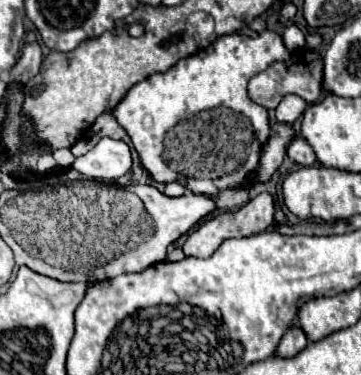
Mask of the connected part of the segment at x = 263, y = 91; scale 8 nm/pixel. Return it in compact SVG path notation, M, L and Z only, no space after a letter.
M299 51L295 55L291 55L289 61L283 63L273 63L269 69L257 73L255 77L251 77L249 81L249 97L265 107L265 109L275 109L279 105L279 101L287 95L287 93L297 93L299 97L303 97L307 103L315 103L323 89L321 89L321 75L323 75L323 59L317 51Z

